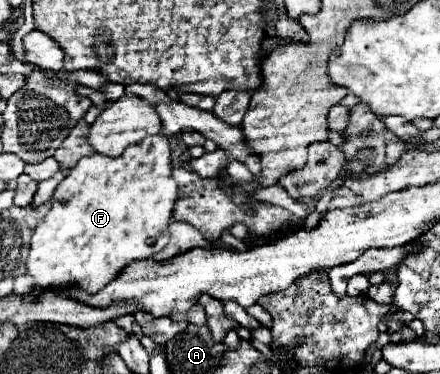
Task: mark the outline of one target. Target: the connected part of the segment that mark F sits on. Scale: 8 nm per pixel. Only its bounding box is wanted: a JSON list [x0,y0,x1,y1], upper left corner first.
[26,135,178,293]

